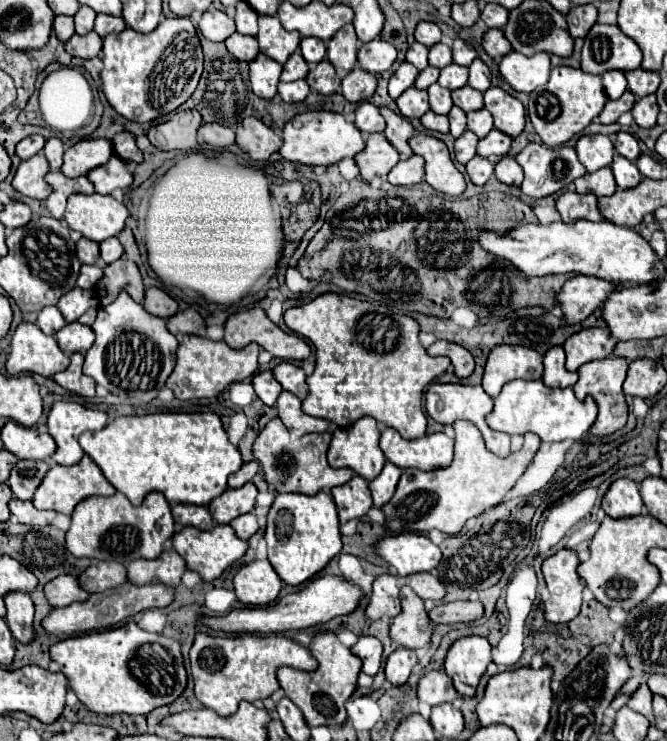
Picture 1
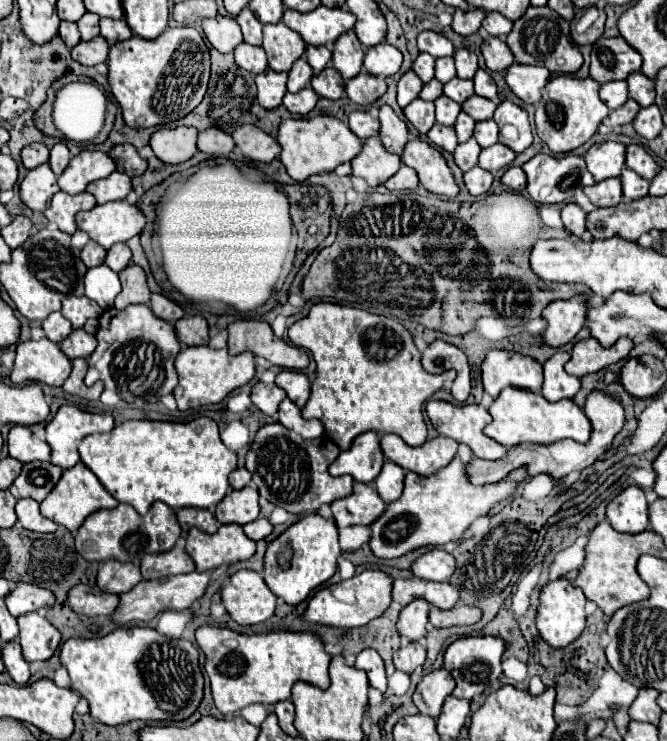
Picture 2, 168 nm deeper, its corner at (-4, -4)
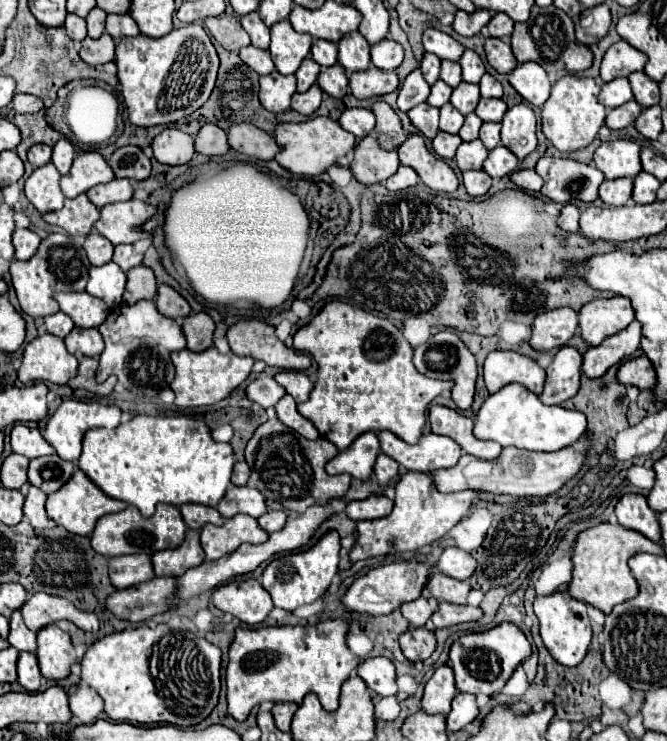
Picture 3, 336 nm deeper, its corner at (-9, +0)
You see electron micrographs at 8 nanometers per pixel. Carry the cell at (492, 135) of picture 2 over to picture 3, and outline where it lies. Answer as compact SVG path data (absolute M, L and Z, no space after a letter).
M483 122L481 130L479 130L479 138L481 138L481 142L485 144L487 150L493 150L501 142L499 130L501 130L499 122Z

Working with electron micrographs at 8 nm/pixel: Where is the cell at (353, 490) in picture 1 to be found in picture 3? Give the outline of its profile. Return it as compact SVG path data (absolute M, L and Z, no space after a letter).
M373 494L373 498L357 500L357 502L347 502L345 504L345 514L359 522L359 520L373 520L373 518L383 518L391 512L393 500L387 498L385 494Z

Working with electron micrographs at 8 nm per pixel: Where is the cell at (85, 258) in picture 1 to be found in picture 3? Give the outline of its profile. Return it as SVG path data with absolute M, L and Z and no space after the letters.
M91 232L87 238L85 238L85 244L83 244L85 252L87 252L87 258L93 266L101 266L101 264L107 264L113 256L113 244L97 234L97 232Z

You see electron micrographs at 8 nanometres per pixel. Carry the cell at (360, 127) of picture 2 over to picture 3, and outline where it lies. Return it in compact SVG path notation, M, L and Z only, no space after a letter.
M349 108L341 114L339 124L351 132L353 136L357 136L359 140L365 136L373 134L373 126L375 126L375 114L367 108Z

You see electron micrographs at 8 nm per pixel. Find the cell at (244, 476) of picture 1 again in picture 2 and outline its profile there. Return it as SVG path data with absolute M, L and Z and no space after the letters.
M236 468L236 470L230 474L230 486L232 486L234 490L240 490L240 488L244 488L246 484L250 484L250 478L252 478L252 474L248 474L246 468Z

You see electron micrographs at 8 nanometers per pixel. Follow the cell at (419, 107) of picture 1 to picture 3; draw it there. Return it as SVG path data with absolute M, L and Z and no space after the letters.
M419 104L415 108L409 110L409 118L413 122L413 126L425 136L425 138L435 138L437 130L439 130L439 108L433 108L429 104Z

